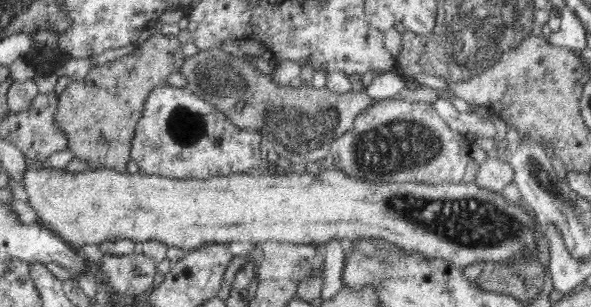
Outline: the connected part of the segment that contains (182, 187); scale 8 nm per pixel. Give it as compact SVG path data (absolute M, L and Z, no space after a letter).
M31 165L24 172L23 182L21 183L26 193L28 194L27 203L34 208L37 215L38 222L58 234L66 243L68 243L74 250L80 251L84 245L98 246L104 241L117 241L120 239L128 239L135 241L139 246L144 242L156 241L165 244L167 247L180 247L185 253L192 251L201 245L207 243L213 244L230 244L242 243L242 241L251 241L252 243L260 244L264 241L278 241L294 245L316 245L317 243L326 244L330 239L348 239L348 241L355 242L360 238L370 238L372 240L380 239L392 243L398 248L402 248L406 254L420 254L426 262L430 258L440 258L450 262L458 269L464 271L467 265L475 264L476 262L491 263L492 261L508 261L510 259L517 259L522 251L526 253L529 251L533 256L537 257L537 249L534 244L534 227L536 222L524 212L521 206L513 204L506 200L498 192L488 191L478 187L474 182L463 183L460 180L455 182L438 185L430 185L425 182L372 182L352 177L338 168L331 166L328 169L322 169L320 174L275 174L274 172L261 171L254 175L246 173L236 173L232 176L216 175L210 179L170 179L162 176L148 175L144 173L130 174L122 173L118 170L100 168L100 169L86 169L84 172L71 173L68 170L52 169L47 166Z

